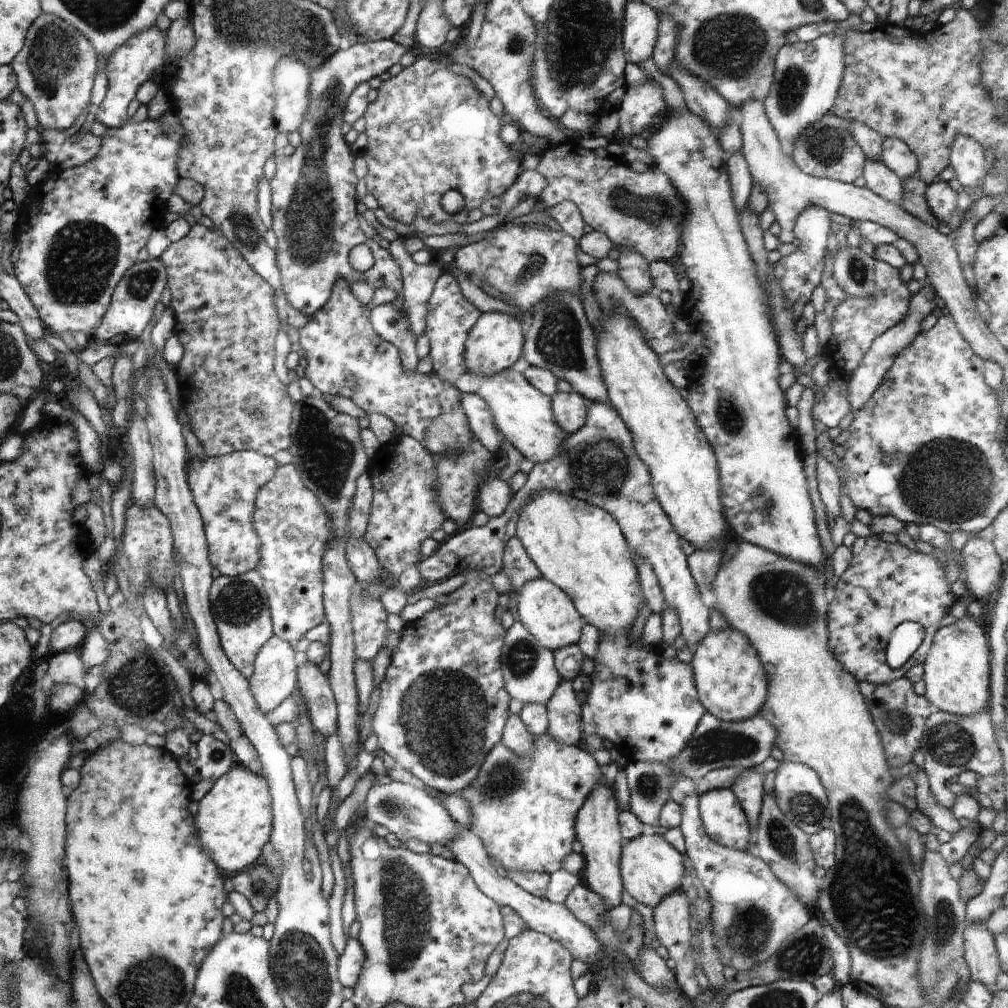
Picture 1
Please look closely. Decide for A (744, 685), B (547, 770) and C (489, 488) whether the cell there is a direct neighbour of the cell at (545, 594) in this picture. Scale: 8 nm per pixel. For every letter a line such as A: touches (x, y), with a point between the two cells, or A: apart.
A: apart
B: apart
C: apart

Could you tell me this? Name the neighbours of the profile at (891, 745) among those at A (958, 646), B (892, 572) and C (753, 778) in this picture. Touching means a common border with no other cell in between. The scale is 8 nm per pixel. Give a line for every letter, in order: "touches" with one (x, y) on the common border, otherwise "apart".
A: touches (929, 702)
B: touches (881, 683)
C: apart

